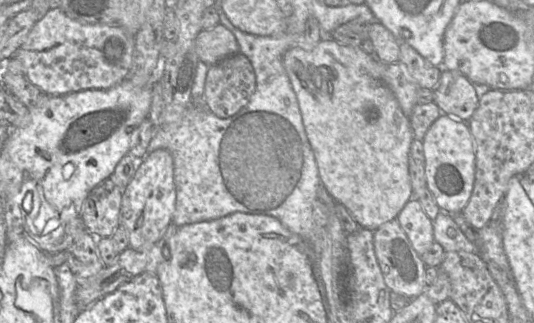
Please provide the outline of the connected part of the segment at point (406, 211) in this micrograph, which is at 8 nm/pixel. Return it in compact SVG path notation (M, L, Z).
M414 198L405 204L396 219L421 257L434 243L433 221Z

